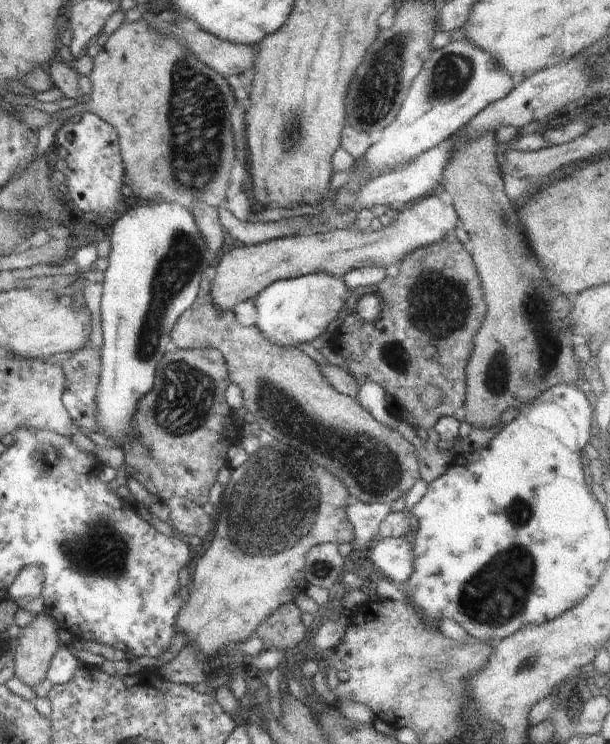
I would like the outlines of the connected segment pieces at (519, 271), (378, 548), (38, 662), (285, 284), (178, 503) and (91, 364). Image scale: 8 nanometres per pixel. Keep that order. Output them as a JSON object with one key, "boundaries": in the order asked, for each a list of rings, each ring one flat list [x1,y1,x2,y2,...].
{"boundaries":[[[486,132,476,140,470,138,466,146,456,146,454,158,442,180,445,197,453,204,460,226,472,240,471,255,482,280,488,310,483,326,474,338,475,346,465,369,465,406,458,417,476,428,486,429,500,426,500,414,507,408,526,405,560,382,576,386,574,382,580,378,578,364,572,354,572,302,568,296,552,288,528,244,520,216,514,212,511,200,504,192,501,168,496,161,497,144,496,132]],[[404,537,379,538,370,548,370,558,378,576,402,584,413,572,413,553]],[[48,611,21,629,14,657,15,678,33,688,45,678,50,660,59,648,57,626]],[[326,273,300,275,277,280,253,299,256,306,255,328,270,343,280,347,299,346,322,335,345,305,348,288,343,279]],[[174,496,163,503,170,510,171,527,176,535,186,540,195,535,204,538,213,528,203,508,190,500]],[[90,340,86,347,73,354,70,359,60,362,65,375,62,401,72,421,78,422,82,430,98,432,95,401,101,357,99,351,92,350]]]}

